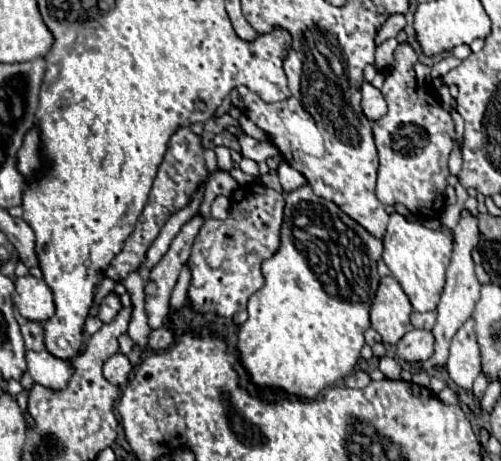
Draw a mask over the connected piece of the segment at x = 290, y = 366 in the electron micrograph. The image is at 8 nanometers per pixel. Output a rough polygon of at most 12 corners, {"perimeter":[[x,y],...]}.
{"perimeter":[[287,193],[239,351],[315,399],[353,372],[383,241]]}

